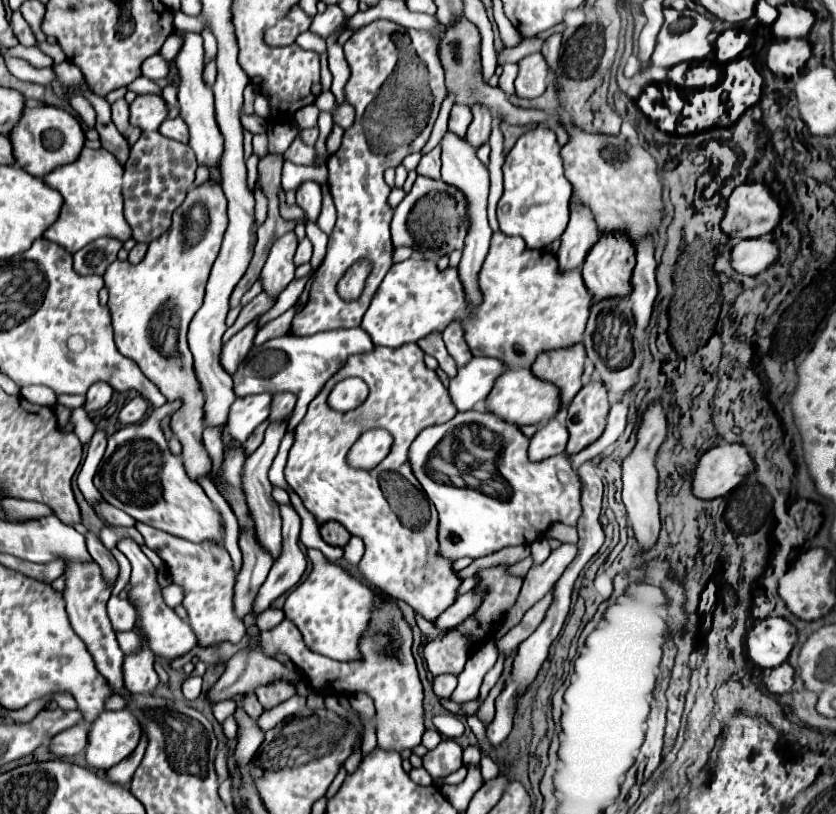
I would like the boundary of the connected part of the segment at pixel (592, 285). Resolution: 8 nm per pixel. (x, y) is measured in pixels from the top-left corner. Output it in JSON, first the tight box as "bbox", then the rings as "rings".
{"bbox":[582,233,636,299],"rings":[[[620,233],[598,235],[596,245],[592,245],[582,265],[582,277],[586,281],[586,287],[592,291],[594,299],[624,297],[626,293],[630,293],[630,277],[636,263],[634,253],[636,251],[632,249],[632,241],[628,241],[628,237],[620,237]]]}

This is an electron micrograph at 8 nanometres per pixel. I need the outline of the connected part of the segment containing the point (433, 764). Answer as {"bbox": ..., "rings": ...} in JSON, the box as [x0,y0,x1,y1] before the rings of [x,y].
{"bbox":[424,739,462,777],"rings":[[[442,739],[438,747],[428,751],[424,757],[424,769],[434,777],[446,777],[462,767],[462,747],[454,739]]]}

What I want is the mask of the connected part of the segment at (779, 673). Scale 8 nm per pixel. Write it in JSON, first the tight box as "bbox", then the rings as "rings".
{"bbox":[764,663,794,693],"rings":[[[782,663],[764,675],[764,685],[770,693],[786,693],[792,687],[792,677],[794,669],[790,667],[790,663]]]}

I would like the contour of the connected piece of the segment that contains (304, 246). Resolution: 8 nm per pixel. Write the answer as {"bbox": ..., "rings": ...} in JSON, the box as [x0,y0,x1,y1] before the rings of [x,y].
{"bbox":[294,239,312,267],"rings":[[[304,239],[304,241],[298,245],[298,249],[296,249],[294,265],[298,267],[298,265],[302,265],[302,263],[308,263],[310,257],[312,257],[312,243],[310,243],[310,239]]]}

